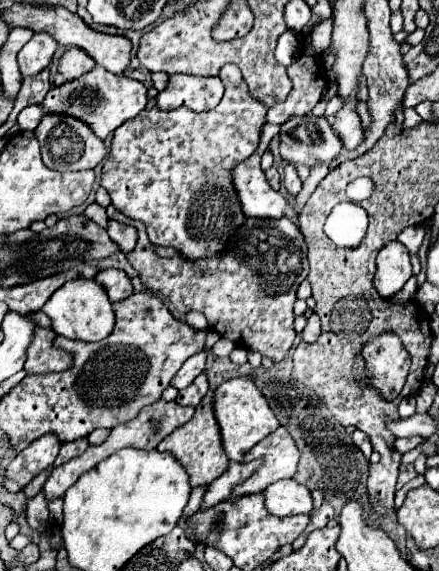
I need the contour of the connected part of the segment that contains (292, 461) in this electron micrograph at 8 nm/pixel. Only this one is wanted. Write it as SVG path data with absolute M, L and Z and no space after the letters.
M278 427L272 435L262 439L256 447L252 447L252 451L246 453L244 463L258 457L264 457L264 465L250 479L236 485L232 499L250 493L260 493L274 481L292 479L300 461L300 449L296 447L292 435L288 435L286 427Z

